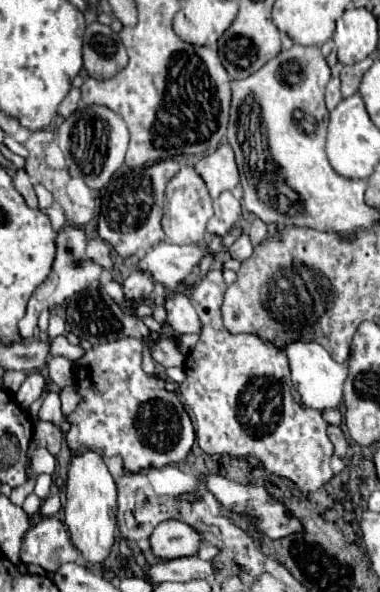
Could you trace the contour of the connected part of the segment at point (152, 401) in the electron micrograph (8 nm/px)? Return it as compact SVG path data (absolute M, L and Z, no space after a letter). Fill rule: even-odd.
M127 337L105 345L95 345L89 351L85 351L81 359L73 361L75 385L77 385L77 393L81 395L77 409L67 415L71 429L67 431L65 441L73 453L91 449L91 451L99 451L103 457L119 455L123 459L125 471L139 473L149 467L161 469L165 465L179 463L191 451L195 441L191 419L183 409L181 401L177 399L177 395L165 389L165 381L157 375L147 375L141 369L141 351L143 351L141 341L135 337Z

